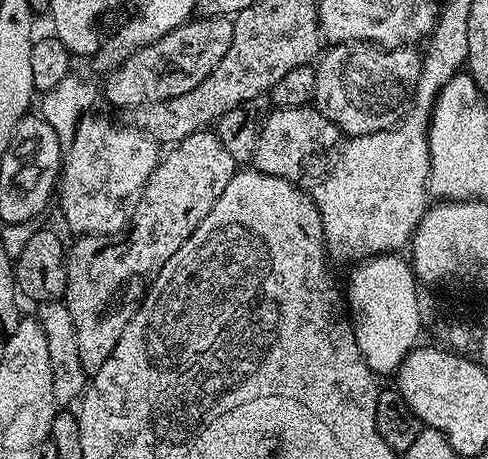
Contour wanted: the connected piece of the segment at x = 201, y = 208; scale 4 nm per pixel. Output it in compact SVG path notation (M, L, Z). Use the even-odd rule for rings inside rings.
M205 128L175 143L146 180L119 234L85 234L67 251L68 283L62 299L74 320L78 360L91 376L106 364L118 336L139 308L166 260L190 240L194 228L206 220L210 208L236 174L238 164L211 129Z

